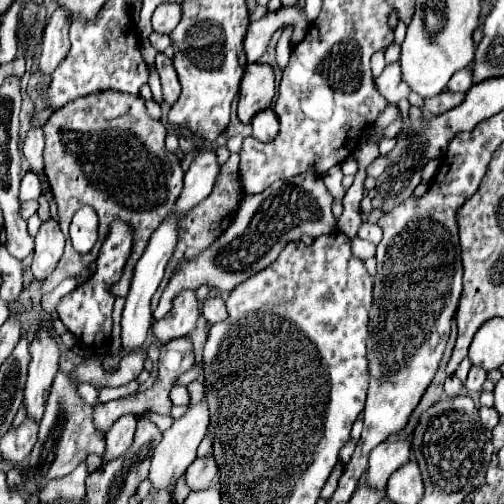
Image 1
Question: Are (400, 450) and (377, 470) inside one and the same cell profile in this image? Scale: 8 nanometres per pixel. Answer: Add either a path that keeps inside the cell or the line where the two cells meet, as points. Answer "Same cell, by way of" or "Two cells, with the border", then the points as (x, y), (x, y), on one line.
Same cell, by way of (390, 463)

